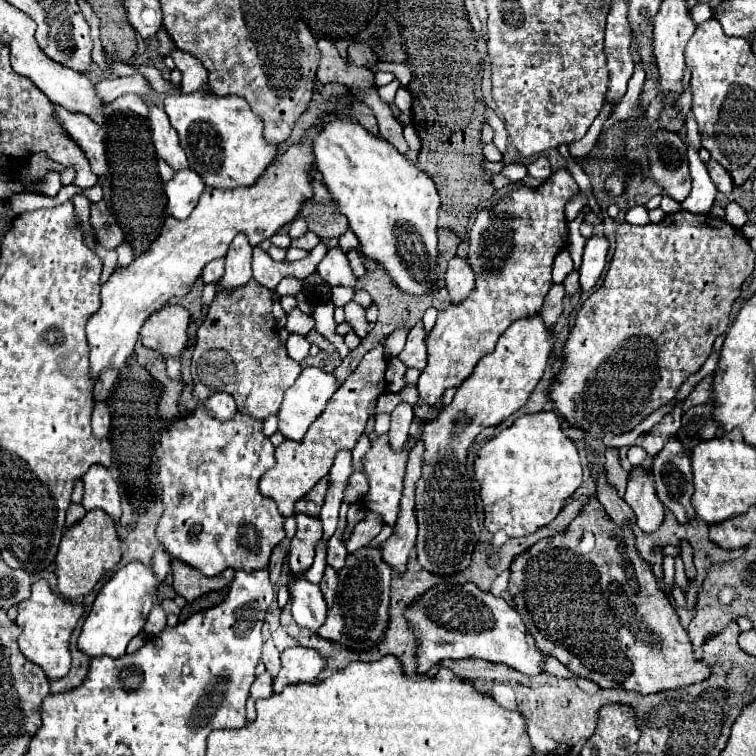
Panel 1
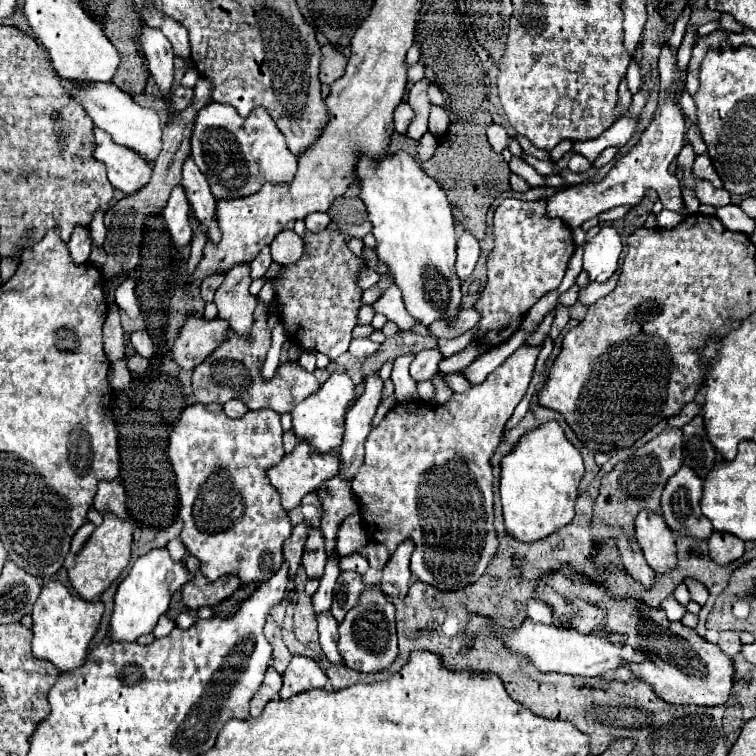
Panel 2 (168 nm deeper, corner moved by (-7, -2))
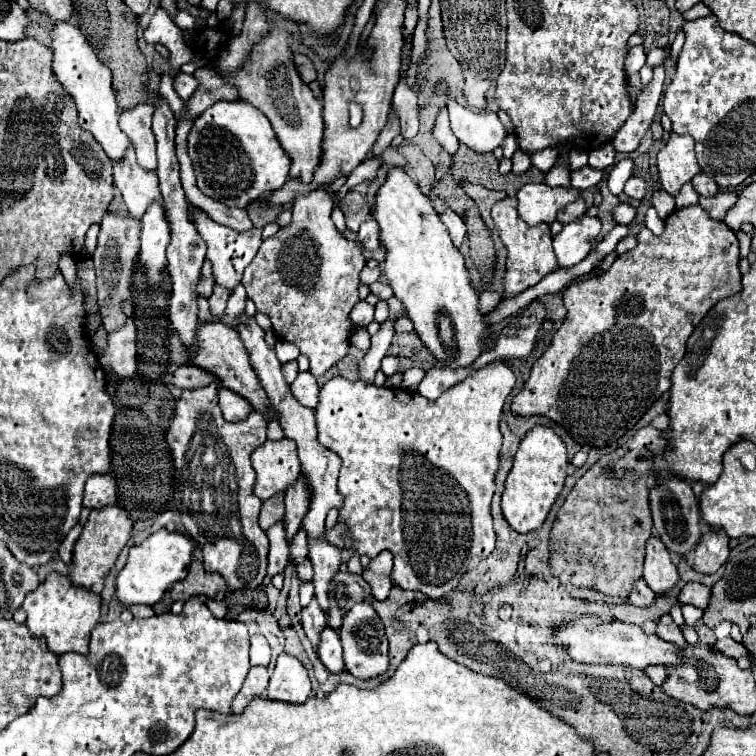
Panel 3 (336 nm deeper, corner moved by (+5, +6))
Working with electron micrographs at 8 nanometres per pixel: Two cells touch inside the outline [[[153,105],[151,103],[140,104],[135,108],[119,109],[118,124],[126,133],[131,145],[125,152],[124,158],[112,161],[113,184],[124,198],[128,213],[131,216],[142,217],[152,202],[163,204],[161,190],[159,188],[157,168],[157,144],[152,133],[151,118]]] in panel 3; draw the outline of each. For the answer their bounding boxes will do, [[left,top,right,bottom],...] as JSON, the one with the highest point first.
[[118,104,157,171],[112,145,163,217]]

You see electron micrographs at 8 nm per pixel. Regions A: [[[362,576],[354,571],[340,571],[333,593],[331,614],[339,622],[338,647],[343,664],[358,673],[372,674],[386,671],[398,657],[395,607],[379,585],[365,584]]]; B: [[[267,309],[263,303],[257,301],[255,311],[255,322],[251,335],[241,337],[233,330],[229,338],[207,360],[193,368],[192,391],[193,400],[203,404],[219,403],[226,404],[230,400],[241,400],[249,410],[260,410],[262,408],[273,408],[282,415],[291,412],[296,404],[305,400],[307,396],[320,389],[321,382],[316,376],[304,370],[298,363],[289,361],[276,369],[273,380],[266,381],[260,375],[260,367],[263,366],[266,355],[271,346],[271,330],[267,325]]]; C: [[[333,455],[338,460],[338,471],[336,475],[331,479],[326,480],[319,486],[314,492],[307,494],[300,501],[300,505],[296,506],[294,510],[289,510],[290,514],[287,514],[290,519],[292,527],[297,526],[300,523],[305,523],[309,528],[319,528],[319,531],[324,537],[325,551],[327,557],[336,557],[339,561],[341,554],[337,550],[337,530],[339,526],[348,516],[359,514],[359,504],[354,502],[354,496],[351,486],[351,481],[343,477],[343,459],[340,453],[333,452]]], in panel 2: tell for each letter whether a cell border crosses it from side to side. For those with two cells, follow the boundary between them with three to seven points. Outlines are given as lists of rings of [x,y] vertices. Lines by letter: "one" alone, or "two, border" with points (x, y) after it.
A: two, border (367, 585), (360, 593), (356, 605), (344, 615), (340, 623)
B: one
C: two, border (315, 490), (321, 511), (319, 527)

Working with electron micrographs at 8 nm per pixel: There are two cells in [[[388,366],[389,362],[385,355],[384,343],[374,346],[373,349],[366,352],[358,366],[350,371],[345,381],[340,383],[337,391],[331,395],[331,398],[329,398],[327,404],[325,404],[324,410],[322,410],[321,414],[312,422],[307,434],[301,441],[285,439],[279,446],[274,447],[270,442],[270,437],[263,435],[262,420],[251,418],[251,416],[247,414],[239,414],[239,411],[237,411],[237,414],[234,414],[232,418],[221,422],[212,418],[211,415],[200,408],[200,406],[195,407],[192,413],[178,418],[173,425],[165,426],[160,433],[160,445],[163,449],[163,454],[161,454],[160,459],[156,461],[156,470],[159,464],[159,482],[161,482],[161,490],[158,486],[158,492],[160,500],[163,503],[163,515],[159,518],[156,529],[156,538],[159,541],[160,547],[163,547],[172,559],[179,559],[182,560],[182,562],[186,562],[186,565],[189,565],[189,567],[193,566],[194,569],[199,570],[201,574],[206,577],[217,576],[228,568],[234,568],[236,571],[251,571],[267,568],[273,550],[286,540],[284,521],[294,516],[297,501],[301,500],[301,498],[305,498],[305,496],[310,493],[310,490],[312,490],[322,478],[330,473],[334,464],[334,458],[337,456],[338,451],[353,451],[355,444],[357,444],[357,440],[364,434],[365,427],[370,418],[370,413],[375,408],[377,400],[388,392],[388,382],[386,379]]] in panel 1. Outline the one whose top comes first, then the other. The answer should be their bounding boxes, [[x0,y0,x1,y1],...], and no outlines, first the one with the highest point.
[[259,343,389,519],[156,406,286,577]]

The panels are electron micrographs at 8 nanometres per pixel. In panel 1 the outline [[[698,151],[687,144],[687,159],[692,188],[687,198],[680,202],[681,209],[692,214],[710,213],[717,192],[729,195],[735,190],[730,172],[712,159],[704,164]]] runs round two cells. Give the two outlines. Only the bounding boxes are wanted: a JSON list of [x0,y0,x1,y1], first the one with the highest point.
[[680,144,717,214],[706,160,735,195]]

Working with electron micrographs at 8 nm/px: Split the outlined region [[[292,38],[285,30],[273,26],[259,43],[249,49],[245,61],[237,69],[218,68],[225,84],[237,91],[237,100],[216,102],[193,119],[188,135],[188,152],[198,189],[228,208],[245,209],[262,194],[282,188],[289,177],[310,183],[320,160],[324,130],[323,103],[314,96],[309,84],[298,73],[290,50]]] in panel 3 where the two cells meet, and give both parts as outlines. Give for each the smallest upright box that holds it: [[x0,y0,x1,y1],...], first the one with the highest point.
[[218,26,324,183],[188,100,291,209]]

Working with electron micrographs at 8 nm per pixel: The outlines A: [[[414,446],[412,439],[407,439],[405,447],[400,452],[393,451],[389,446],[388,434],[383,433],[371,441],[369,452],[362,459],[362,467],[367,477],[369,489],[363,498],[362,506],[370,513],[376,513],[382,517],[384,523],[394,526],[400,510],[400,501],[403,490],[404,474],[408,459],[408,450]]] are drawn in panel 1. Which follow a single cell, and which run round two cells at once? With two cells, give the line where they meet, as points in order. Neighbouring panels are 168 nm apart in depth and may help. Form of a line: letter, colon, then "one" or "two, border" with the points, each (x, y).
A: one

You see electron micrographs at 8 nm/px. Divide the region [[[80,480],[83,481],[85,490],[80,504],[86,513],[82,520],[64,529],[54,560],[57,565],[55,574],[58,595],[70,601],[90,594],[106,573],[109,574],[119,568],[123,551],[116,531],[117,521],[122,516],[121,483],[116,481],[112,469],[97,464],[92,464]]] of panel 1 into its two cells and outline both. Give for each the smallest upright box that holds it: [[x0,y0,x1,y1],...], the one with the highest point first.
[[80,464,120,521],[54,509,123,601]]

